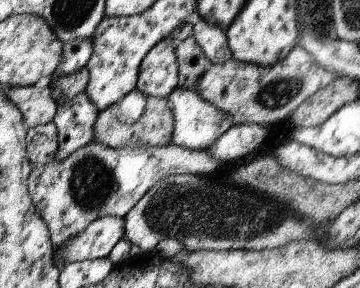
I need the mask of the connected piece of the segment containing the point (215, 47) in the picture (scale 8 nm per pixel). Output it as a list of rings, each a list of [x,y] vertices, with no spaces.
[[[201,18],[194,20],[194,38],[212,64],[223,64],[232,58],[226,37],[226,30],[209,24]]]

